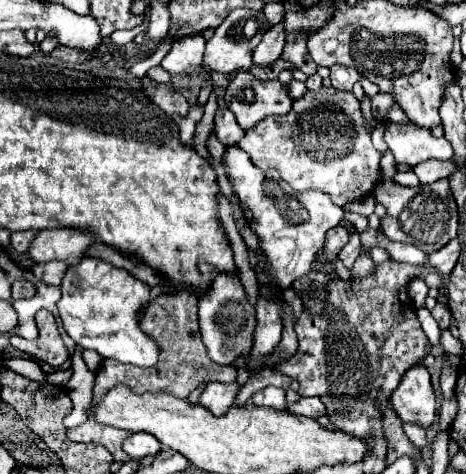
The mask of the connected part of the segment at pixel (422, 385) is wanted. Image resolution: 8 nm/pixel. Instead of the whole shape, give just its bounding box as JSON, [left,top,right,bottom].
[391,364,435,428]

